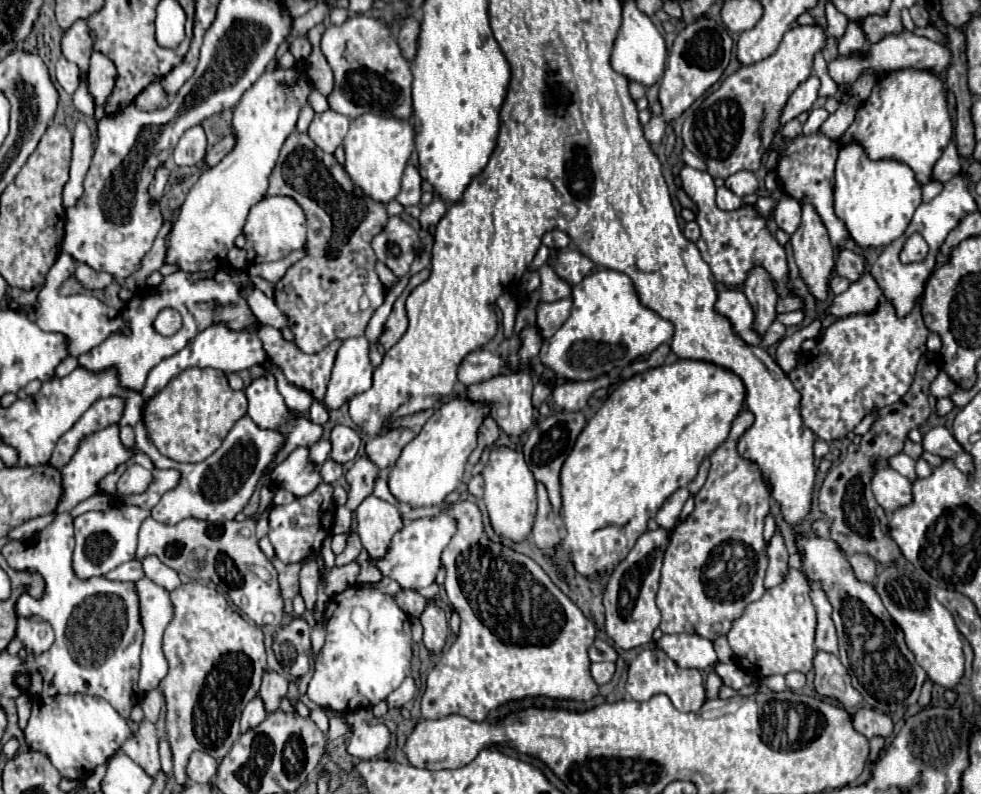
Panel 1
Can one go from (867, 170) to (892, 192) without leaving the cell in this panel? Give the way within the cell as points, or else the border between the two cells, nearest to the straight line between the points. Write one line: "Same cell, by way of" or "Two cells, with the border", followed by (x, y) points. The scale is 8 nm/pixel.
Same cell, by way of (879, 182)

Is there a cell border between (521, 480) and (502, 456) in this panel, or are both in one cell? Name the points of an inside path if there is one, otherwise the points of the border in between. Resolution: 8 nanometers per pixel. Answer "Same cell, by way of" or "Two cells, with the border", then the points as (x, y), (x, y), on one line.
Same cell, by way of (506, 478)

